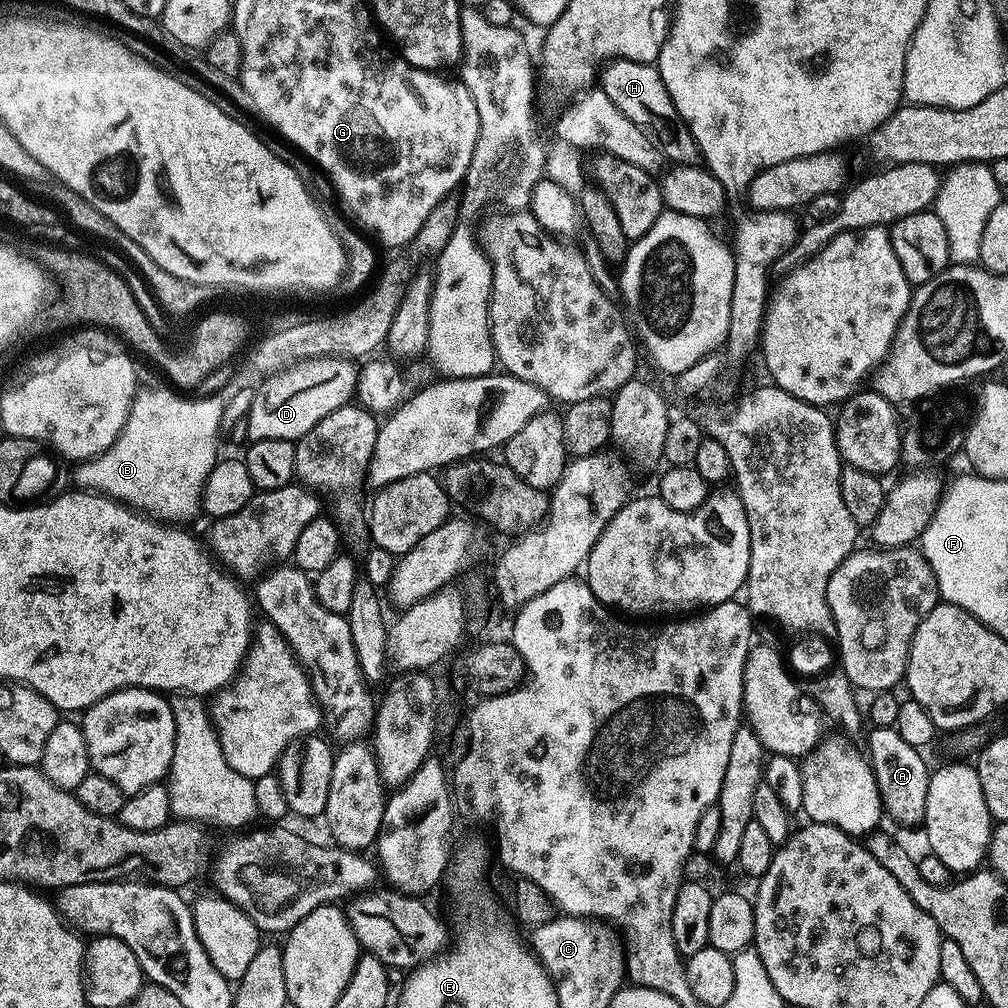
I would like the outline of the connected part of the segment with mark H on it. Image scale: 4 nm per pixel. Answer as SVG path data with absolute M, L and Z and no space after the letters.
M613 60L603 69L602 91L610 98L610 102L614 102L614 106L618 106L618 110L622 110L622 114L626 114L626 118L630 118L635 124L651 133L665 157L673 165L696 166L701 163L700 147L696 144L692 131L678 114L656 64Z

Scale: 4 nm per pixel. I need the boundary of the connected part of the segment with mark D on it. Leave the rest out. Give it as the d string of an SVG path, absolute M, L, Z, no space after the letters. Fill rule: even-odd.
M314 356L309 360L297 360L276 371L272 376L267 376L265 380L261 380L255 389L246 417L248 440L282 438L299 442L306 433L314 430L314 426L318 426L318 422L322 422L322 418L326 418L326 414L334 414L334 410L345 407L351 401L348 399L351 396L353 399L357 395L358 368L352 364L355 363L343 356Z

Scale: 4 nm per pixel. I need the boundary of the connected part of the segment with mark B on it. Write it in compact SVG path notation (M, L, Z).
M137 391L120 437L102 455L75 465L81 489L111 496L160 522L184 522L180 520L201 511L204 483L218 459L216 436L221 435L224 400L216 396L187 400L187 395L171 391Z

